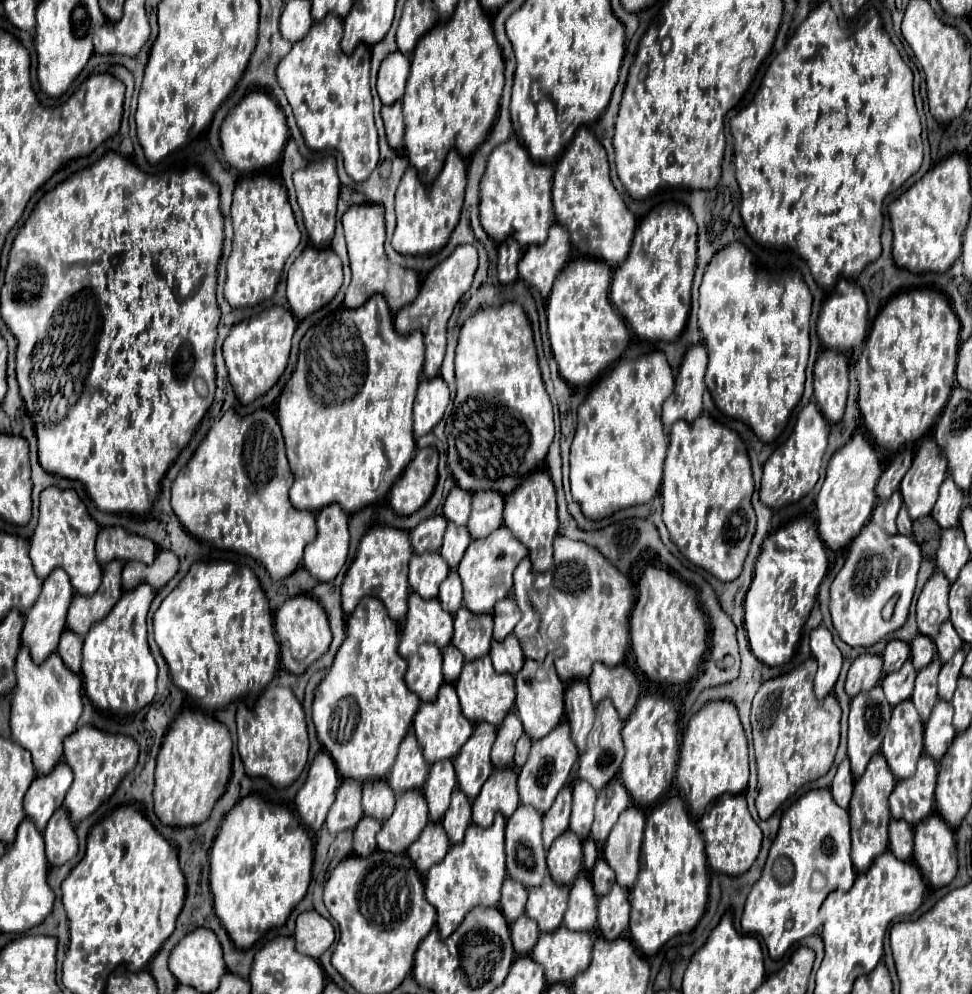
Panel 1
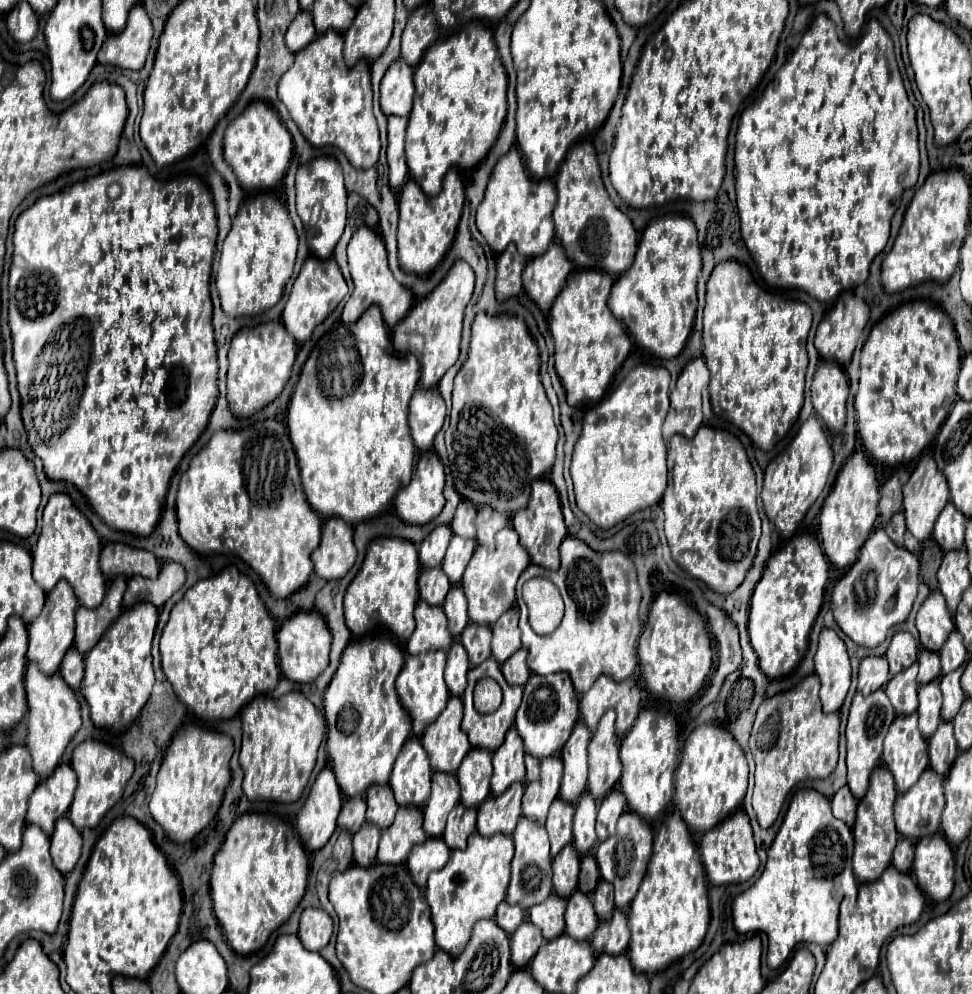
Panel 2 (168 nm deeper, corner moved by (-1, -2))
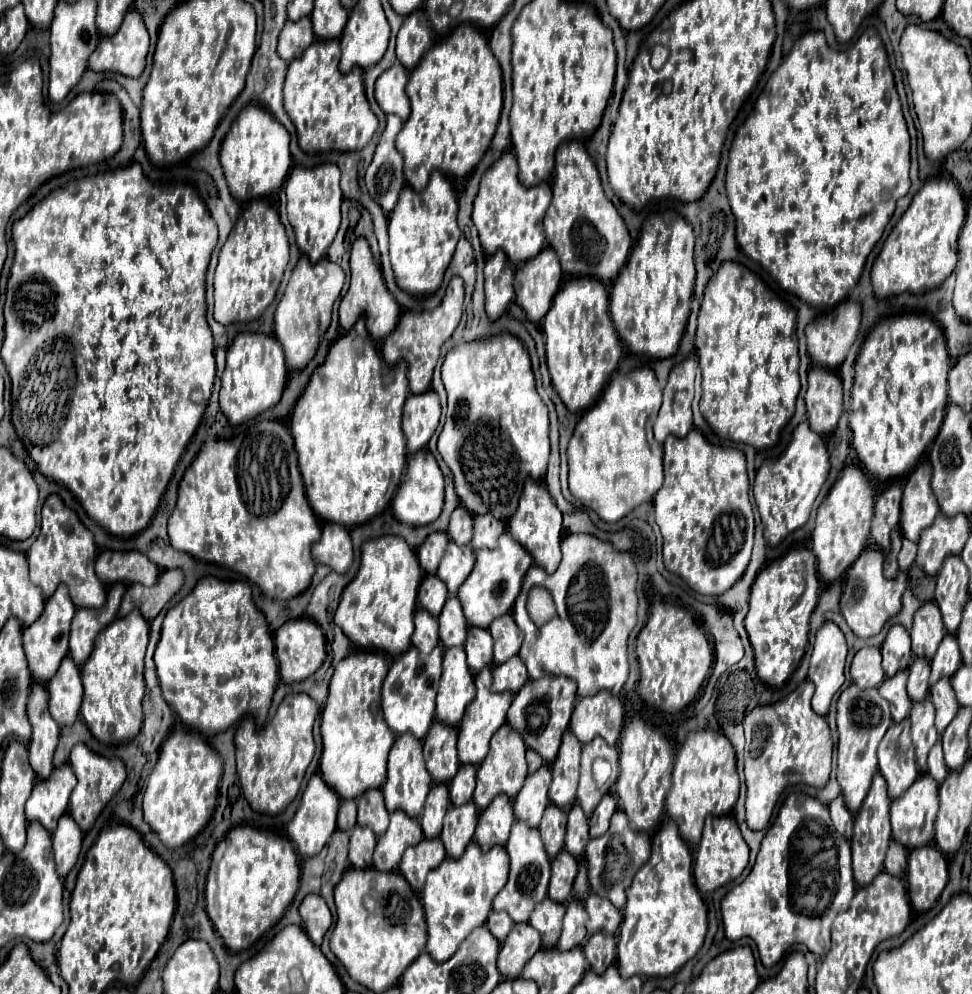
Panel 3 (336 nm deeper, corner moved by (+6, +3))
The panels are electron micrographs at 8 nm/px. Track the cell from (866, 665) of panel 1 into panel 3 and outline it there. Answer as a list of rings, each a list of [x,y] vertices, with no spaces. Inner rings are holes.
[[[868,646],[856,652],[852,664],[850,664],[850,674],[856,686],[860,688],[876,688],[884,680],[884,670],[882,670],[882,656],[880,648]]]

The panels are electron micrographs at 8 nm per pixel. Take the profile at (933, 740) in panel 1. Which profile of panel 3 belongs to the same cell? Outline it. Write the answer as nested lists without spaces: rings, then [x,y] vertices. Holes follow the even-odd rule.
[[[940,742],[932,748],[932,752],[930,752],[930,756],[928,756],[928,774],[936,780],[936,784],[944,782],[944,778],[946,778],[946,774],[948,774],[948,768],[946,768],[944,756],[942,756],[942,746],[940,746]]]

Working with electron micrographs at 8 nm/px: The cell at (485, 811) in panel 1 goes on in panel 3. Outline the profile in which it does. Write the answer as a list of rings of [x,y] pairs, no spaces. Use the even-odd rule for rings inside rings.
[[[504,794],[496,796],[494,802],[484,812],[480,812],[474,834],[476,844],[484,850],[490,850],[492,846],[504,846],[504,842],[508,842],[512,822],[514,822],[514,810],[510,800]]]

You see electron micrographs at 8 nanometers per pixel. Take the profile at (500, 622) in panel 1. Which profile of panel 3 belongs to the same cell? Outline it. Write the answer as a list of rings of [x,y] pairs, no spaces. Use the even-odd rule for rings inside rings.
[[[504,614],[496,618],[488,630],[494,638],[494,664],[504,664],[508,658],[518,654],[522,646],[522,634],[512,614]]]

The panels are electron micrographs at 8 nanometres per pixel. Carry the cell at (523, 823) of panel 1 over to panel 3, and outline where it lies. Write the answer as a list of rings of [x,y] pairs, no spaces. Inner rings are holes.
[[[520,820],[514,822],[510,830],[506,852],[510,856],[510,876],[506,886],[494,898],[494,910],[506,910],[512,922],[528,922],[534,906],[548,896],[550,858],[540,840],[540,832],[536,828],[526,826],[526,822],[520,822]]]

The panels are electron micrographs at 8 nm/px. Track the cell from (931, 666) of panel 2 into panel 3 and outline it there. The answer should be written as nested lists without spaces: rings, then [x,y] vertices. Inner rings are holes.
[[[914,658],[908,668],[908,696],[912,702],[924,702],[928,696],[928,678],[930,678],[930,662],[926,658]]]

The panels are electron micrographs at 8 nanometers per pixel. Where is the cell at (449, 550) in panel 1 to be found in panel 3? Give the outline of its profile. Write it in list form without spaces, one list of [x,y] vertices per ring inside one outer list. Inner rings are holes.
[[[456,542],[448,544],[448,550],[446,550],[436,574],[448,586],[450,596],[454,596],[458,586],[468,578],[474,562],[476,562],[476,554],[470,546],[458,546]]]

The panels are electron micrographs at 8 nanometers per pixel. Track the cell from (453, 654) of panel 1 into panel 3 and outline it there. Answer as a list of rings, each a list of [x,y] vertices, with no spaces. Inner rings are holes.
[[[462,648],[444,650],[442,660],[442,678],[436,698],[436,720],[458,728],[466,708],[476,696],[474,674],[466,664],[466,654]]]

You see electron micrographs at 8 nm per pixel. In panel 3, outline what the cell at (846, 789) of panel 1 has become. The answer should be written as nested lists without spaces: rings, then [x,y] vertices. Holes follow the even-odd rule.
[[[838,796],[830,806],[830,814],[832,814],[832,820],[834,820],[834,826],[836,830],[846,838],[850,840],[852,838],[852,824],[854,824],[854,816],[850,814],[850,810],[844,806],[842,802],[842,796]]]

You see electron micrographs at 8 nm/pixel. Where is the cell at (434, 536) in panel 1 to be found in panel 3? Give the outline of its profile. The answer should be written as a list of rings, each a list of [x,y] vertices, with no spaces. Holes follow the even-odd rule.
[[[434,532],[426,538],[426,542],[416,550],[420,566],[426,574],[436,574],[440,560],[444,556],[444,550],[448,546],[448,536],[444,532]]]

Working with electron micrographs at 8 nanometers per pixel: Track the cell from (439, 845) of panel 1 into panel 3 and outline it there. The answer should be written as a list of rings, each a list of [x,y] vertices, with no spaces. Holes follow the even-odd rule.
[[[424,838],[418,846],[408,848],[404,852],[404,858],[398,868],[402,870],[406,882],[412,886],[412,890],[420,892],[424,888],[426,874],[430,870],[434,870],[436,866],[440,866],[440,862],[444,858],[446,858],[446,852],[444,852],[444,844],[440,842],[440,838],[434,838],[434,840]]]

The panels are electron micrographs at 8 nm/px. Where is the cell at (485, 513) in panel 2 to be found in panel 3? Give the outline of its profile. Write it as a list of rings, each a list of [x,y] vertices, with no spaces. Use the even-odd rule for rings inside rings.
[[[484,514],[484,516],[474,516],[474,538],[470,542],[470,546],[474,550],[482,550],[488,548],[492,550],[492,546],[496,546],[498,536],[506,530],[506,524]]]

